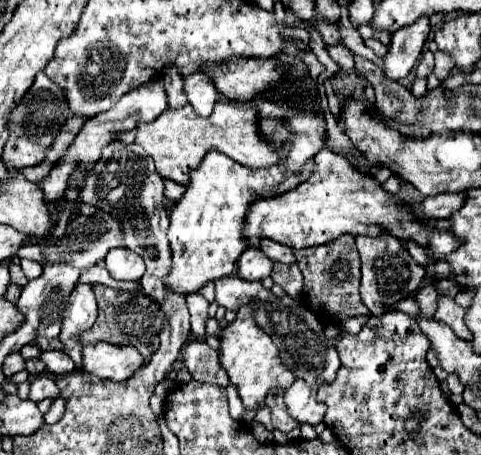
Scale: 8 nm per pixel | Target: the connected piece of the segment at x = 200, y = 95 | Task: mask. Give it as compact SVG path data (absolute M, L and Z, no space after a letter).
M195 72L183 78L185 92L189 96L189 104L195 108L197 114L209 116L217 102L217 90L213 80L205 72Z

